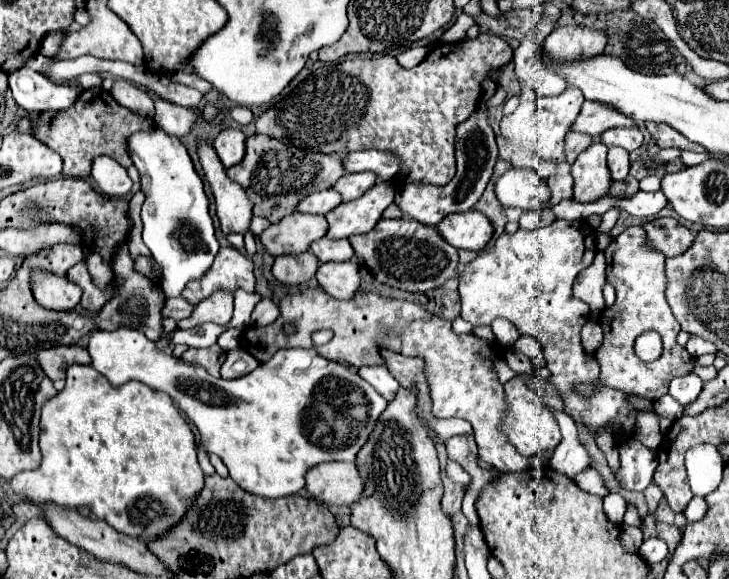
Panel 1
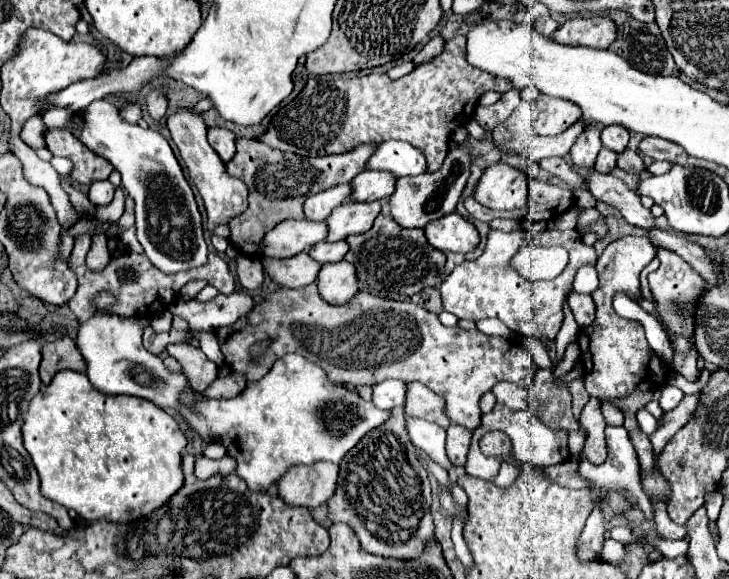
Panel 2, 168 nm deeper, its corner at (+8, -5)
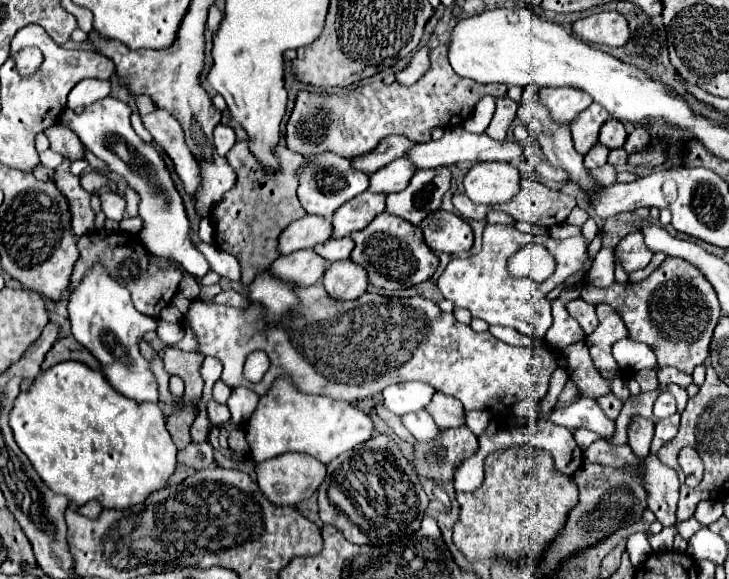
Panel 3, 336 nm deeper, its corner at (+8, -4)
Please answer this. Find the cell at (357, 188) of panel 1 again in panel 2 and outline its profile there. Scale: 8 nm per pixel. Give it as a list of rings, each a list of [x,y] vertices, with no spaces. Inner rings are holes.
[[[364,170],[356,178],[352,178],[352,202],[372,202],[378,198],[386,198],[394,192],[394,182],[396,178],[388,172],[372,172]]]

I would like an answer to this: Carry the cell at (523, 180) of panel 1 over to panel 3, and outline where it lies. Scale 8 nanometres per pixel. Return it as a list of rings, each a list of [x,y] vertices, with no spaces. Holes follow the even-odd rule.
[[[476,163],[462,181],[474,203],[496,205],[510,201],[520,189],[520,175],[514,163]]]

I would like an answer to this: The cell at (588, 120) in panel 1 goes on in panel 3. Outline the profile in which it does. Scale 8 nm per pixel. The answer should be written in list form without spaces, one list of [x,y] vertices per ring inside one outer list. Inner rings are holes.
[[[462,127],[448,129],[442,139],[438,141],[428,141],[428,143],[418,143],[414,145],[408,153],[408,159],[418,167],[418,169],[434,169],[434,167],[450,167],[454,163],[480,163],[480,161],[518,161],[522,157],[522,145],[510,143],[510,141],[494,141],[486,133],[476,135],[468,133]]]

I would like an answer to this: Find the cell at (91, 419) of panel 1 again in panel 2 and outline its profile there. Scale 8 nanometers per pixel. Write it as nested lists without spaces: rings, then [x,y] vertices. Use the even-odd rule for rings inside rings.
[[[60,370],[46,386],[44,396],[36,396],[24,416],[24,446],[40,474],[40,492],[68,510],[76,510],[86,522],[108,520],[126,524],[140,520],[158,506],[164,506],[184,484],[182,452],[186,436],[178,422],[154,402],[136,396],[108,396],[92,388],[82,372]]]

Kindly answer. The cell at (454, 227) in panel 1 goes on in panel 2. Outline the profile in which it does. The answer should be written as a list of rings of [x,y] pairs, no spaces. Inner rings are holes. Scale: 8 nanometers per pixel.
[[[452,212],[440,220],[430,222],[424,228],[424,232],[426,232],[428,242],[434,248],[438,248],[440,252],[468,254],[480,242],[480,236],[478,236],[478,230],[474,228],[474,224],[470,224],[458,212]],[[446,248],[458,248],[458,250],[446,250]]]

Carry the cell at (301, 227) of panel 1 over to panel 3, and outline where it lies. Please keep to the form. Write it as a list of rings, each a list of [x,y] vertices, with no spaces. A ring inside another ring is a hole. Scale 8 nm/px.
[[[306,215],[284,229],[280,235],[280,253],[286,255],[298,249],[312,249],[318,243],[324,243],[332,235],[332,223],[326,217]]]

